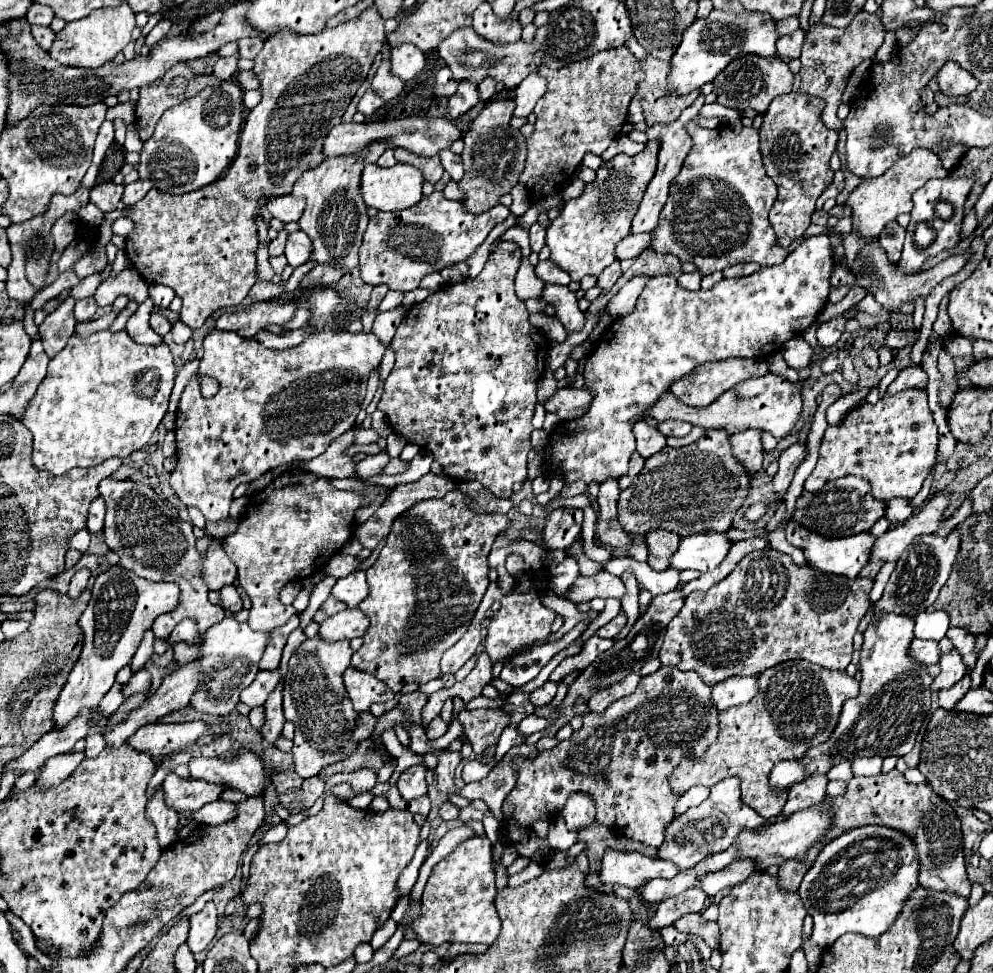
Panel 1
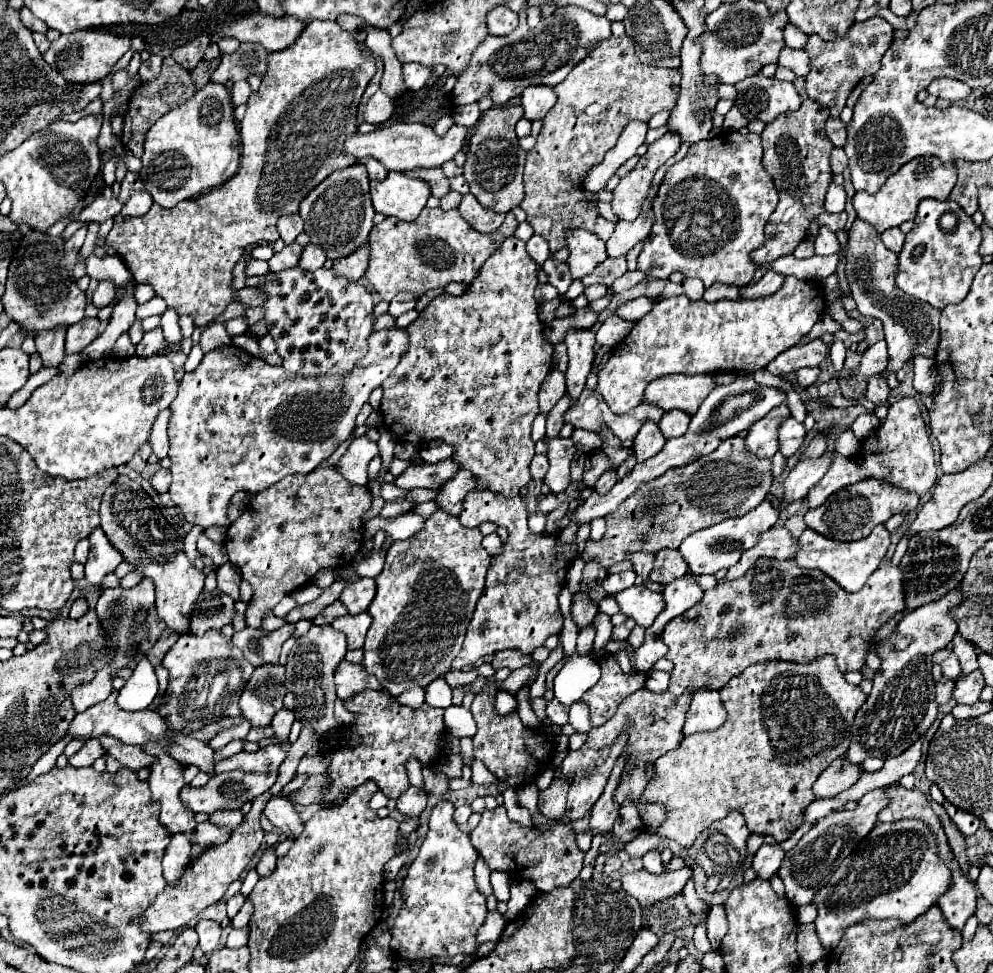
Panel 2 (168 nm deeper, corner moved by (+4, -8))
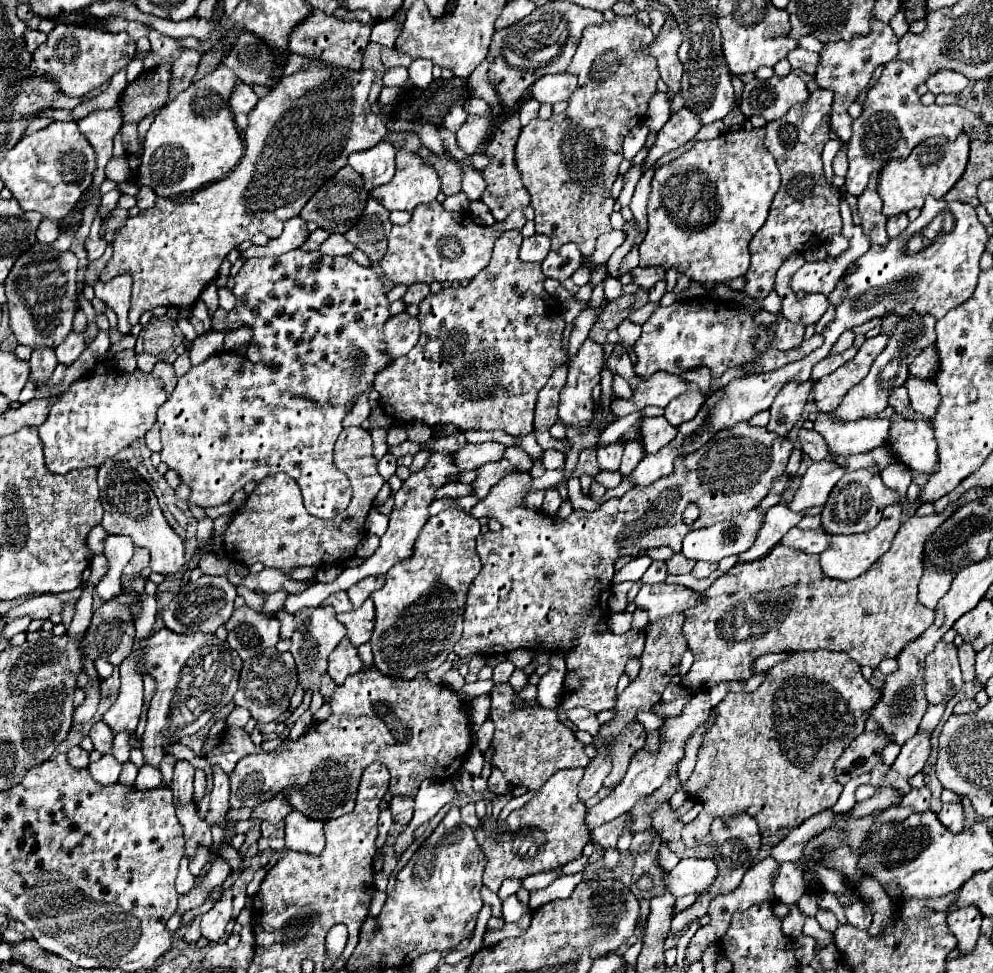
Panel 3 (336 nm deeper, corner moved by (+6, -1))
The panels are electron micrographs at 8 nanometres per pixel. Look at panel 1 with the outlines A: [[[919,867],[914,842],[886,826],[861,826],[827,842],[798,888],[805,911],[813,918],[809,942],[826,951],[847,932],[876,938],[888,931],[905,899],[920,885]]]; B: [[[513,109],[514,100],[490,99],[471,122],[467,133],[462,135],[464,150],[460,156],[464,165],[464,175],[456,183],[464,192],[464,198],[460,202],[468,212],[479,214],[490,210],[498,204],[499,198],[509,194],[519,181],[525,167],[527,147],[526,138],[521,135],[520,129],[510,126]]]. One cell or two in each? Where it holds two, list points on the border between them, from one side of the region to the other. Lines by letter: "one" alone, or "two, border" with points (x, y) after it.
A: one
B: one

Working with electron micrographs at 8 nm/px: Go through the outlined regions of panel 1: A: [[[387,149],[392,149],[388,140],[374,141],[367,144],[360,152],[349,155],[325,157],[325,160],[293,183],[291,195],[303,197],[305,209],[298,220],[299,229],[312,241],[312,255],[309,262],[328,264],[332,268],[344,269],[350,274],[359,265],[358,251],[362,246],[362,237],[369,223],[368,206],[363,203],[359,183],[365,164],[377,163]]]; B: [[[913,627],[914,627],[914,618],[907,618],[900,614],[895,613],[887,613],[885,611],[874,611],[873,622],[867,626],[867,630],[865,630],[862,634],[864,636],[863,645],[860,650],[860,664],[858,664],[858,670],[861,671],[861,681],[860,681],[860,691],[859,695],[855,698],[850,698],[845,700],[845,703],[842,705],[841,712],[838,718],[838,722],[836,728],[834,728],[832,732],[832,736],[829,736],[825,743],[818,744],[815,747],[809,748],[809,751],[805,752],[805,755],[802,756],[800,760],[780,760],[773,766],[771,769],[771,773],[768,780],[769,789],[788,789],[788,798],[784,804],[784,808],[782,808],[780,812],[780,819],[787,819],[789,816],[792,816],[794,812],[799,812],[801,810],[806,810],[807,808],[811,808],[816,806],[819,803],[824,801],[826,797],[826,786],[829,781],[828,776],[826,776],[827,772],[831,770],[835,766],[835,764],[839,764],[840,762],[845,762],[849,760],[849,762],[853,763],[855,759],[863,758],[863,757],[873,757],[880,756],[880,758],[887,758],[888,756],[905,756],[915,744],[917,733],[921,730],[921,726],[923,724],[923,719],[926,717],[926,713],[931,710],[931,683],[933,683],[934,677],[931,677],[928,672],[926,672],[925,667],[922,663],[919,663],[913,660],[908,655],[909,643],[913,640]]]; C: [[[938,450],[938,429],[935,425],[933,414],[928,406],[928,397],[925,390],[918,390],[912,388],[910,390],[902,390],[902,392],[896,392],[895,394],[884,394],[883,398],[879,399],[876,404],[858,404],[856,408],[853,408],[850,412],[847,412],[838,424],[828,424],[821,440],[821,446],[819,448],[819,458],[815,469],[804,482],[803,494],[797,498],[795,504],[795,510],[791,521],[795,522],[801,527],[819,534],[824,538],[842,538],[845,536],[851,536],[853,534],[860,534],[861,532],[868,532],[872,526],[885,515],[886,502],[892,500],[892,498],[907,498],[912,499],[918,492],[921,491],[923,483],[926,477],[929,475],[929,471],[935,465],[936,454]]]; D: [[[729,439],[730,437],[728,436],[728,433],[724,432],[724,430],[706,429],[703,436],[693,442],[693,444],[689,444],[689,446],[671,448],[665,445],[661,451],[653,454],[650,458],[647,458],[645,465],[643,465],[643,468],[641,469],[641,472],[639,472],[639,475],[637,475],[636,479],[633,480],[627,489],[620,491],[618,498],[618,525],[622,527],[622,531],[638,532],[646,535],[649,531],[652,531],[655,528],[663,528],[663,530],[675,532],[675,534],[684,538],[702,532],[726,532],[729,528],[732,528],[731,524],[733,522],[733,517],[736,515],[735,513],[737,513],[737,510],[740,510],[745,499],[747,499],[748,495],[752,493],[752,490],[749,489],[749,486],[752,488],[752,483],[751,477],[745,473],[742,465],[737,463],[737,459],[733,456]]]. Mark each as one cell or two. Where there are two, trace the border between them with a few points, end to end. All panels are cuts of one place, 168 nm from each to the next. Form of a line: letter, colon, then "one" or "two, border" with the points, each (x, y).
A: one
B: two, border (825, 775), (814, 773), (806, 779), (794, 783), (788, 789)
C: two, border (805, 491), (816, 491), (828, 481), (851, 474), (865, 478), (870, 493), (885, 503)
D: one

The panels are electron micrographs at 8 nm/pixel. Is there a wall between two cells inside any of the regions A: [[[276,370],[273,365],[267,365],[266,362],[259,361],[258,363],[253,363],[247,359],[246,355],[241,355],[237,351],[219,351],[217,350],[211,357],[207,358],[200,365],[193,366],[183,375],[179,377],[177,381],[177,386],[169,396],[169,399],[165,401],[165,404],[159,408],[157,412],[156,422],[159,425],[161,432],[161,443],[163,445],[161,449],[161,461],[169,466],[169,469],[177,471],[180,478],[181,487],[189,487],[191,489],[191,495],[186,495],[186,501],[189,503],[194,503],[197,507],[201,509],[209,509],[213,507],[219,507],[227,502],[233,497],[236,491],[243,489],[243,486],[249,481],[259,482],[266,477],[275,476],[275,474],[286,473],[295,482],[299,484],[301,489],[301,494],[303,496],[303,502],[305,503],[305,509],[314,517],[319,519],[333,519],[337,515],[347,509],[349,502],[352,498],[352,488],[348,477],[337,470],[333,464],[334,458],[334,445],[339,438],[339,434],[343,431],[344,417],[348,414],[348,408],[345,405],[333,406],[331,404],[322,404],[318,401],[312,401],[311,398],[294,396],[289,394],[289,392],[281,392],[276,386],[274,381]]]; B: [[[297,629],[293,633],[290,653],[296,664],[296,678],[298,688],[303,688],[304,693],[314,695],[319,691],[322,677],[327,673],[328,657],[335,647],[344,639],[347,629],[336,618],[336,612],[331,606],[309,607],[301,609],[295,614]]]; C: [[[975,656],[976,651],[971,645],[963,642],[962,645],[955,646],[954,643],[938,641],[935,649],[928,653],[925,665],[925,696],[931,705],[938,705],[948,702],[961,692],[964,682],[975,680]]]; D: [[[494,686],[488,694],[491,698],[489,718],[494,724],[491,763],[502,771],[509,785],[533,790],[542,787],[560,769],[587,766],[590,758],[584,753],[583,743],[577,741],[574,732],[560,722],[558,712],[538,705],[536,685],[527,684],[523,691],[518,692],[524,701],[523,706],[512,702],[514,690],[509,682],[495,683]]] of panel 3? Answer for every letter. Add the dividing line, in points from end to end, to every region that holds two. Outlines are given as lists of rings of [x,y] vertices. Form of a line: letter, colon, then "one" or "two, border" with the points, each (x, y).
A: one
B: one
C: two, border (956, 646), (957, 662), (961, 671), (961, 678), (964, 681)
D: one

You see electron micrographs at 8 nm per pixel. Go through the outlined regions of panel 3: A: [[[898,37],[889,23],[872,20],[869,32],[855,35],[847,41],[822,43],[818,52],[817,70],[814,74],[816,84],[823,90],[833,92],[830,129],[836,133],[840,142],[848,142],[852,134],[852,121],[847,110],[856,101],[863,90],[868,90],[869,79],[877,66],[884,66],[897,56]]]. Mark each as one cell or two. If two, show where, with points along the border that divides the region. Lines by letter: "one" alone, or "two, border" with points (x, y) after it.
A: one

